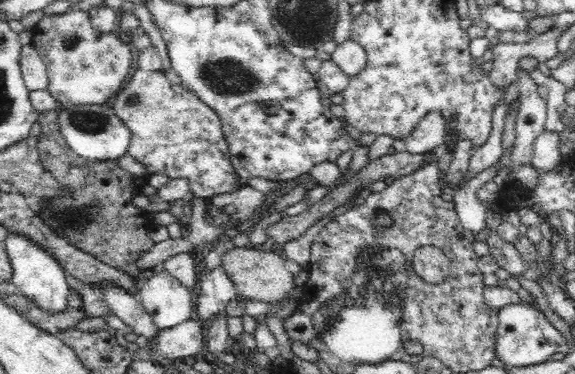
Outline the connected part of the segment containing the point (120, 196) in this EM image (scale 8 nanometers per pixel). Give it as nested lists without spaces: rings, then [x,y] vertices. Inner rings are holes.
[[[45,111],[37,117],[36,122],[41,126],[41,133],[38,135],[36,148],[44,168],[51,172],[57,178],[57,182],[63,186],[63,193],[45,198],[45,205],[37,214],[56,234],[67,239],[71,244],[86,251],[102,263],[137,277],[144,269],[134,267],[132,264],[154,245],[154,241],[147,237],[149,225],[153,225],[152,220],[149,216],[145,219],[143,217],[145,212],[136,208],[132,202],[134,195],[139,194],[135,193],[138,186],[135,186],[133,176],[119,166],[118,160],[88,160],[69,149],[59,130],[57,115],[57,111]]]

